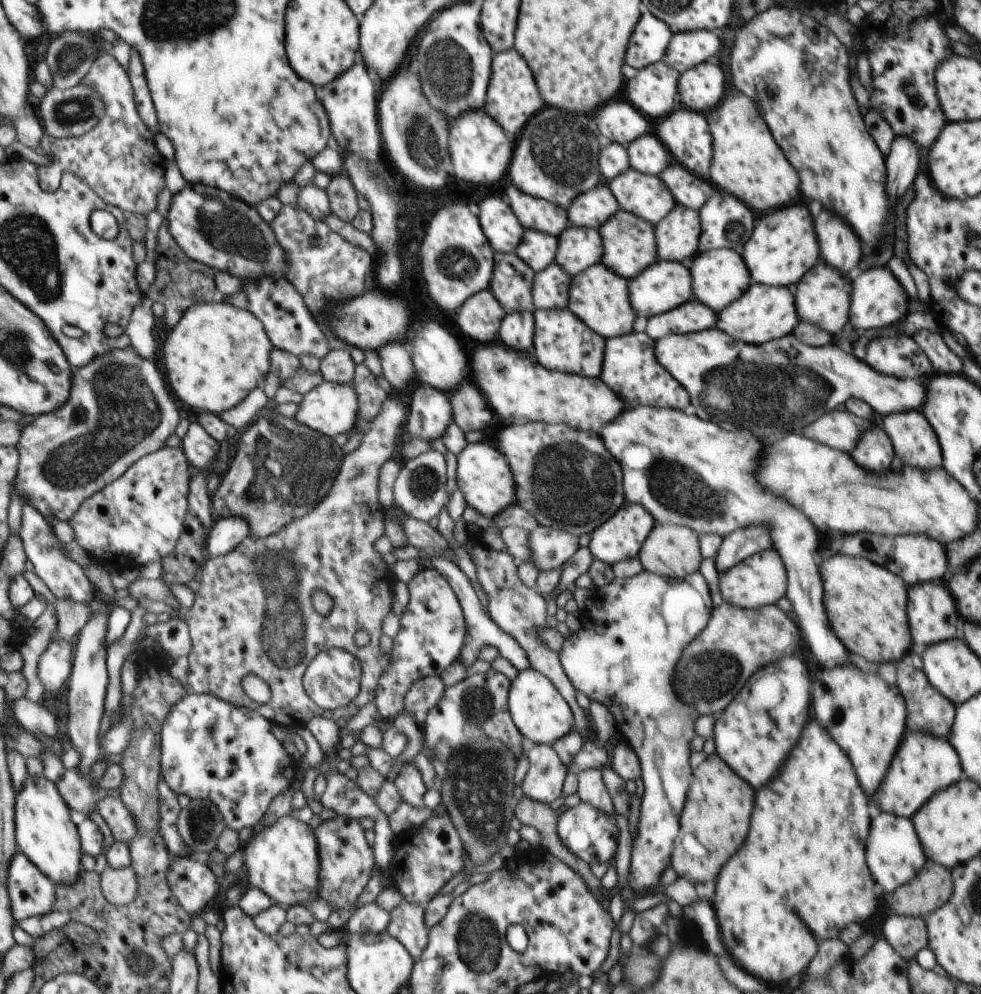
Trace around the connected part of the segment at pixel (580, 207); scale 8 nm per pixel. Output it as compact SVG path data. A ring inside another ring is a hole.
M597 185L592 190L579 194L567 212L570 225L599 229L619 209L620 205L609 185Z

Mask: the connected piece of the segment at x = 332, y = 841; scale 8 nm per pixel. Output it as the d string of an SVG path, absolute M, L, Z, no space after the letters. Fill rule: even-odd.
M338 815L332 820L324 821L313 832L318 842L320 858L318 896L330 902L333 910L348 910L350 906L354 906L372 876L375 865L373 848L366 842L360 823L348 816Z

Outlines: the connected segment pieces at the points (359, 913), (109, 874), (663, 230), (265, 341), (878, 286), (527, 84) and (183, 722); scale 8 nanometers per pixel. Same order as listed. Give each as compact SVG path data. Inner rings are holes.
M375 902L358 908L347 924L345 931L352 934L384 934L390 920L389 912Z
M107 865L100 878L101 890L108 902L116 906L124 906L138 897L137 876L131 866L115 869Z
M676 205L654 226L658 259L682 263L699 253L702 228L698 211Z
M207 302L190 306L181 322L170 330L162 346L162 366L170 390L176 398L196 412L220 414L238 406L252 390L260 386L270 370L274 346L264 330L261 319L249 310L240 309L230 303Z
M870 268L854 278L850 298L850 324L856 330L876 330L894 324L898 318L902 318L902 312L906 314L906 302L909 301L902 286L886 268Z
M516 49L493 53L493 56L492 76L483 109L504 129L507 137L518 136L526 122L547 105L540 96L530 67Z
M188 691L173 706L160 735L161 776L177 794L212 800L228 828L240 831L255 827L269 809L270 802L288 790L297 778L297 762L286 752L283 744L272 733L272 723L258 711L234 706L217 695L196 694Z

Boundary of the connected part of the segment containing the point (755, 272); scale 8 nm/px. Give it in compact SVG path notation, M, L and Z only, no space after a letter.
M788 206L764 216L740 251L754 284L793 287L818 264L818 244L806 206Z

